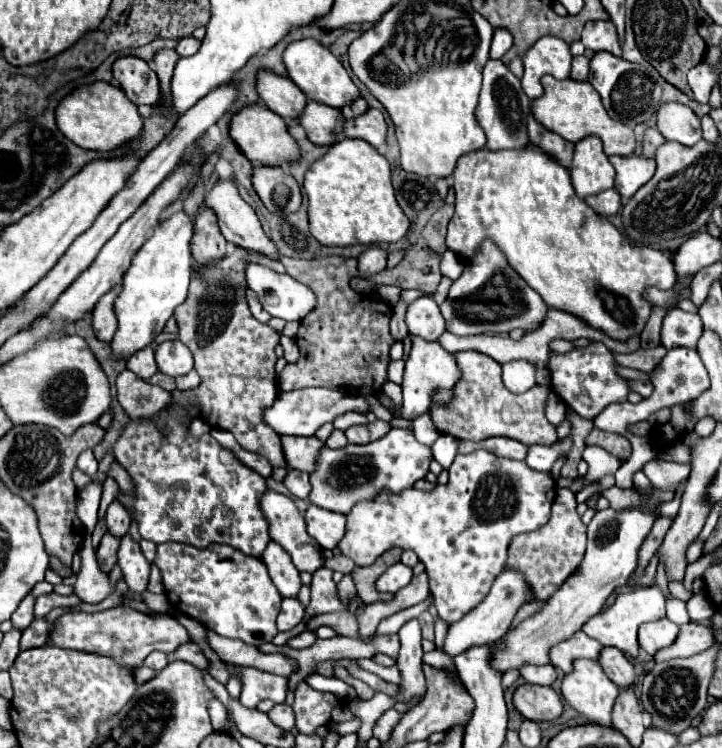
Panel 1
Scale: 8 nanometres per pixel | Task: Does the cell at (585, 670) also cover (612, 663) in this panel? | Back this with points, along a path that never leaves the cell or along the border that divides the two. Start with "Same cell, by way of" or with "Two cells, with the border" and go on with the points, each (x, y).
Two cells, with the border (598, 660), (607, 677), (620, 688)

